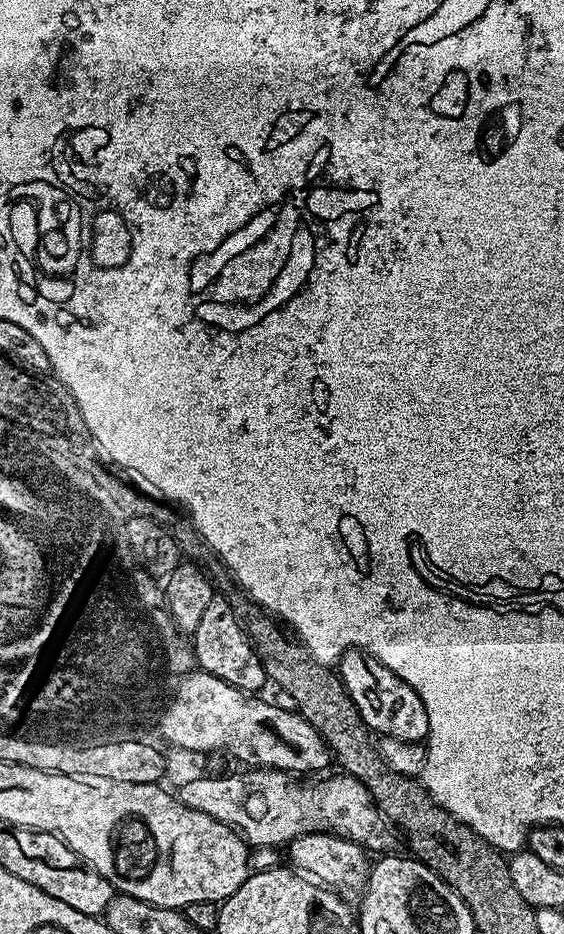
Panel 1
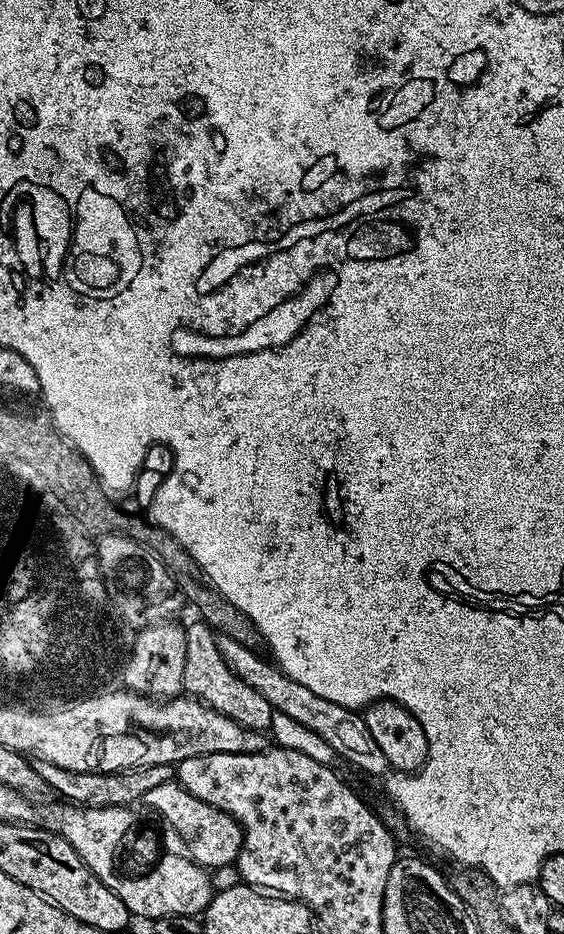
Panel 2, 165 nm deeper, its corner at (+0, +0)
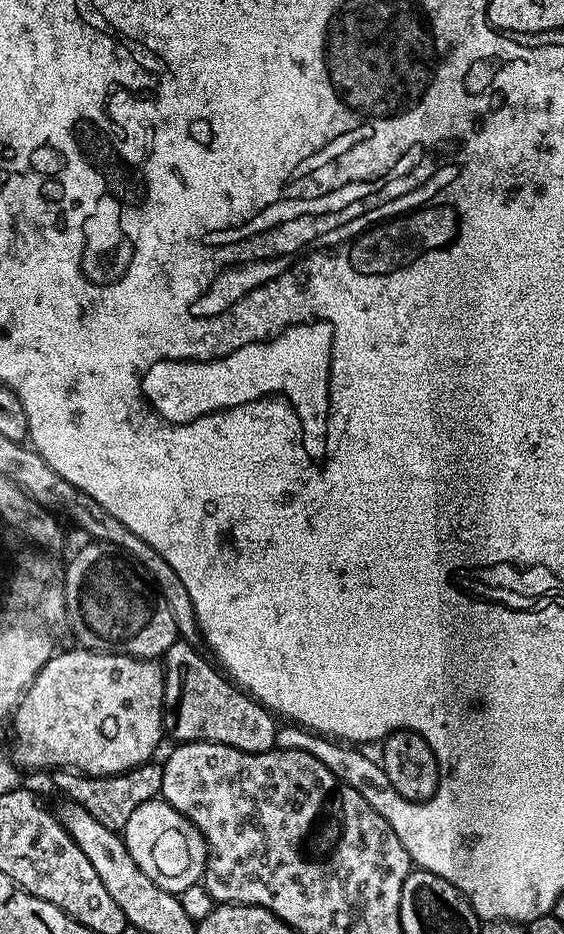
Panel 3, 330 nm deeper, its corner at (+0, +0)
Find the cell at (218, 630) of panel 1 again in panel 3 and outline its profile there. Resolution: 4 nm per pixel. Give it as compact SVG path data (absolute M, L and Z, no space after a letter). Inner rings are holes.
M177 638L162 657L165 682L163 731L169 737L172 735L176 742L205 740L243 752L271 752L276 747L277 717L237 688L203 651L196 652L196 646Z

